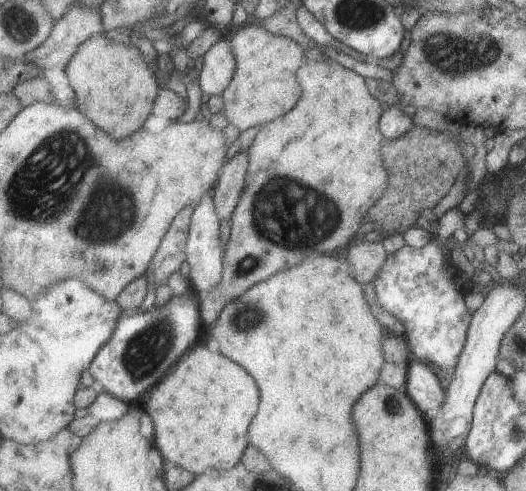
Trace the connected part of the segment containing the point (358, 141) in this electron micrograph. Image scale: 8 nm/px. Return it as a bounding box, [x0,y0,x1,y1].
[202,61,390,330]

